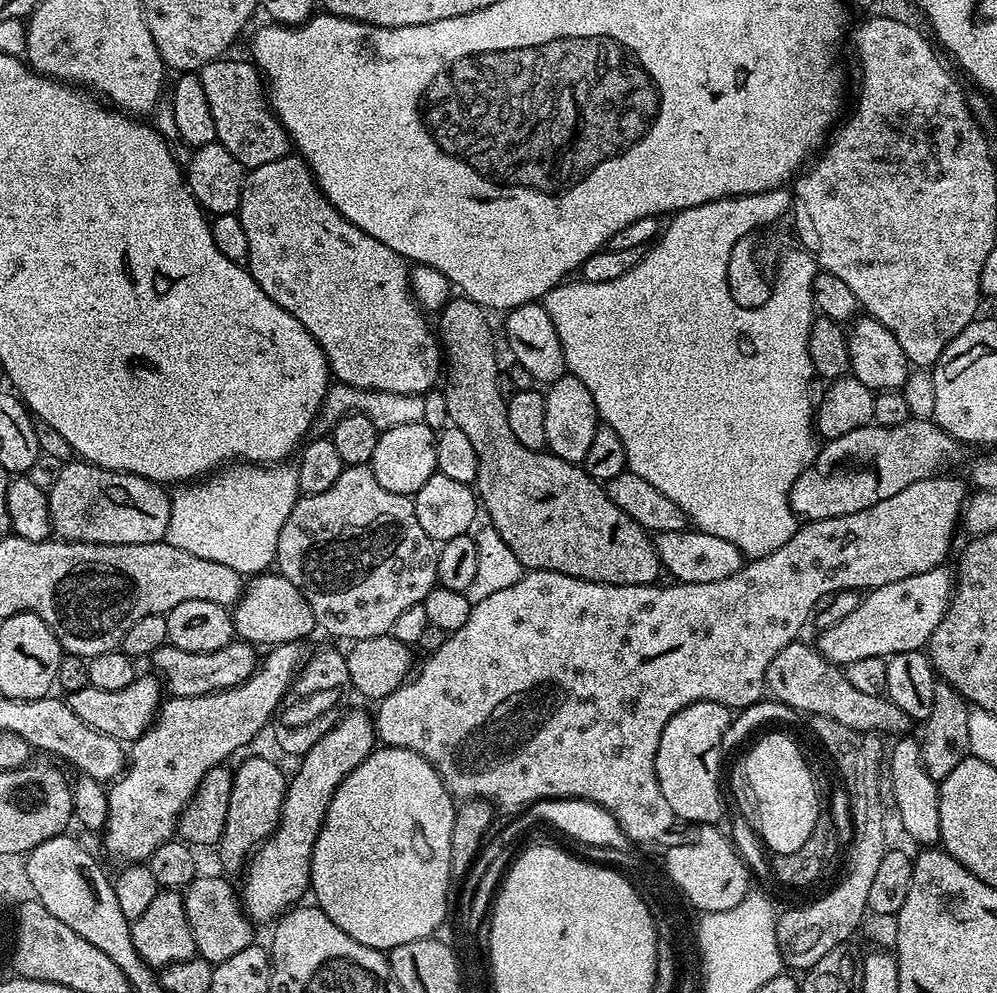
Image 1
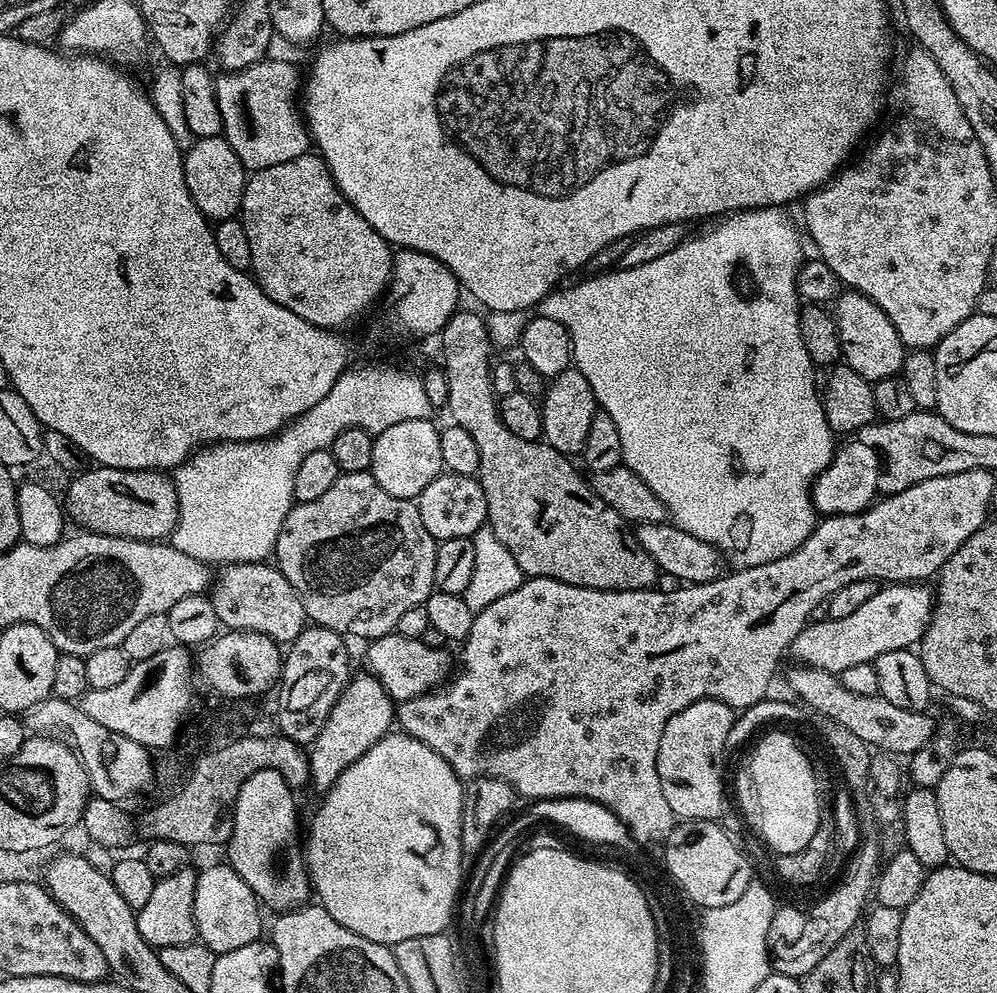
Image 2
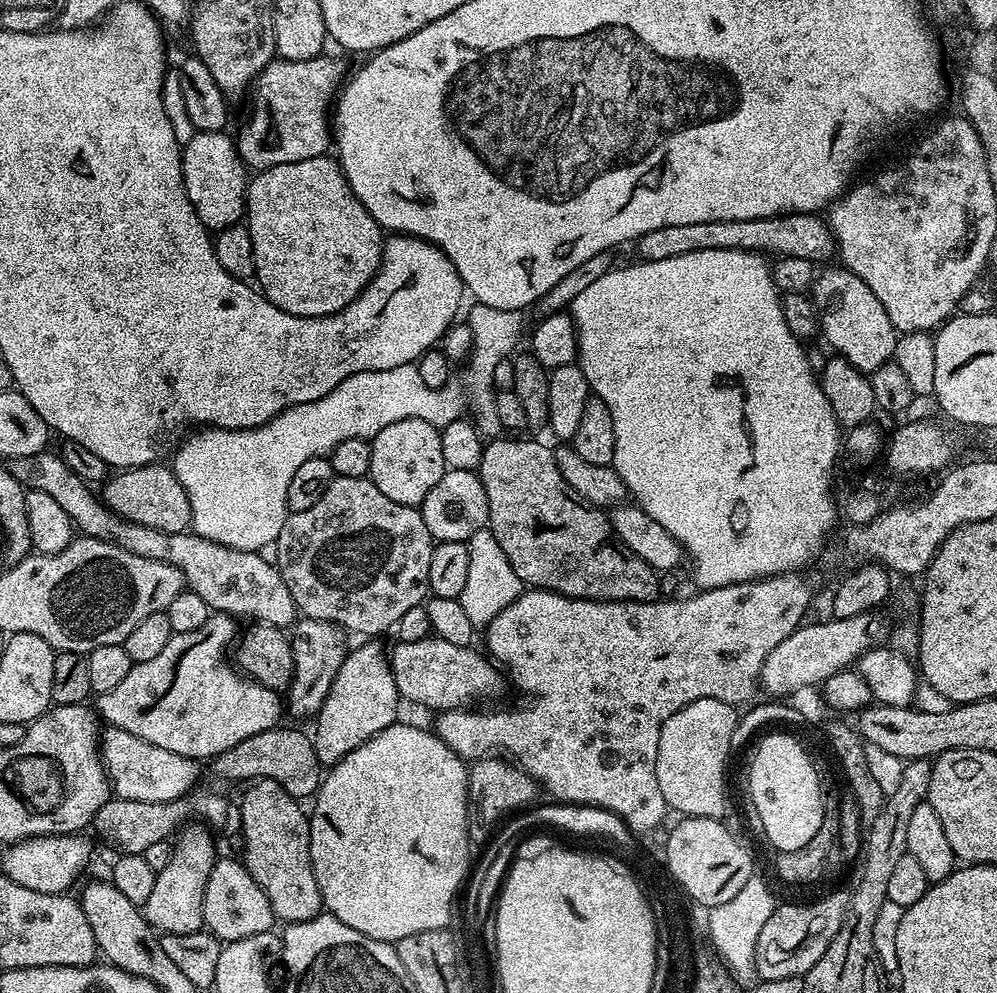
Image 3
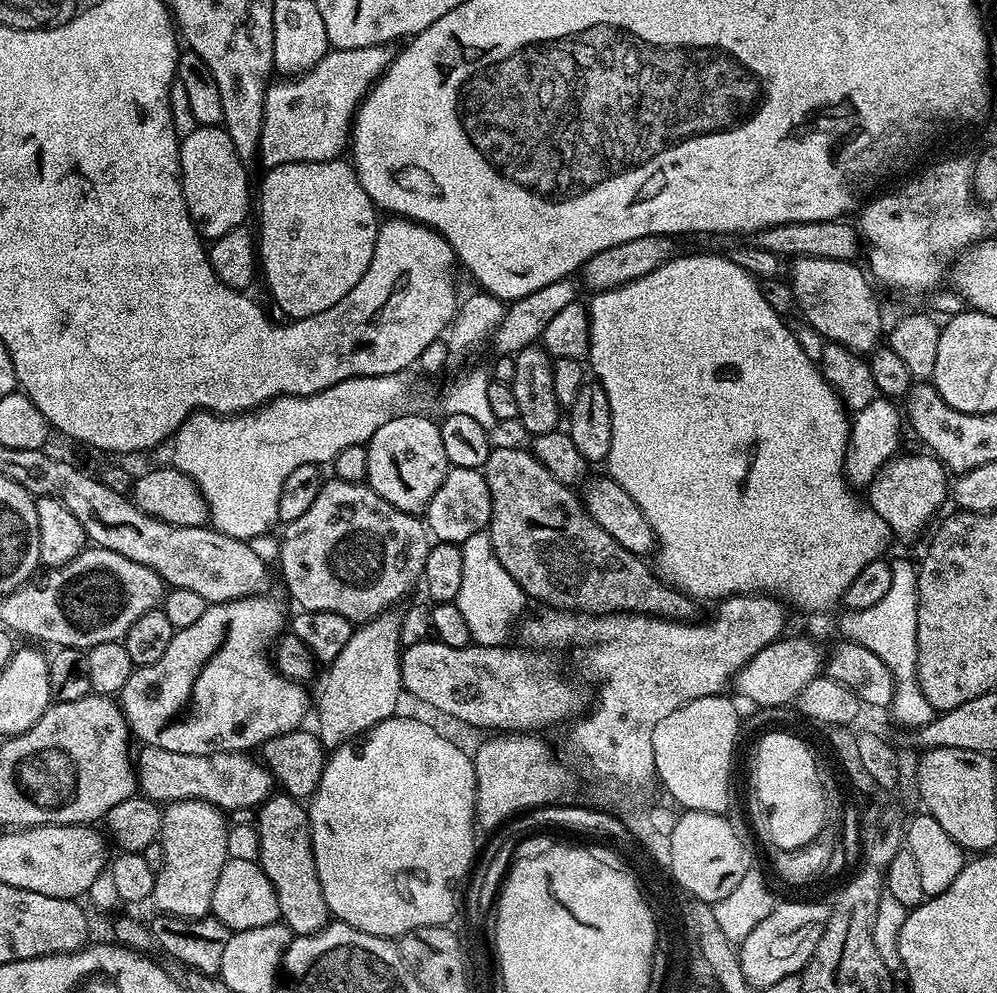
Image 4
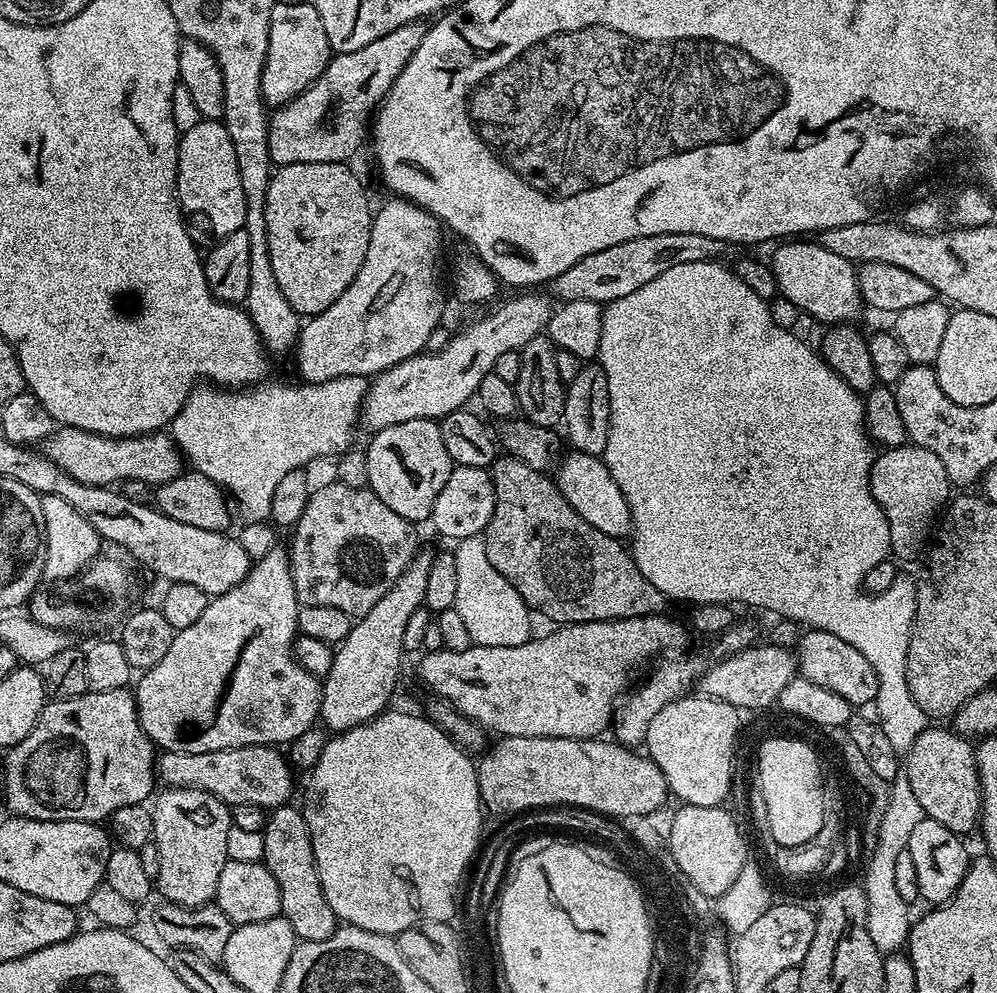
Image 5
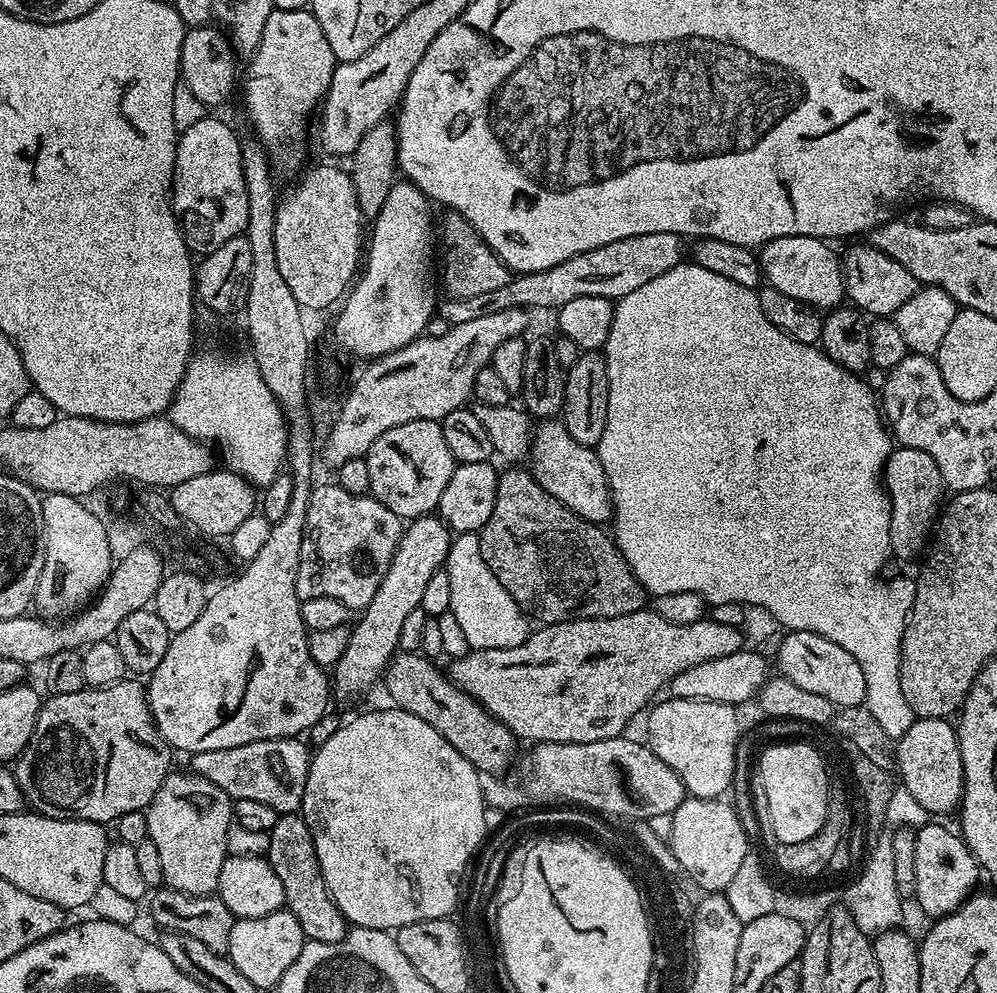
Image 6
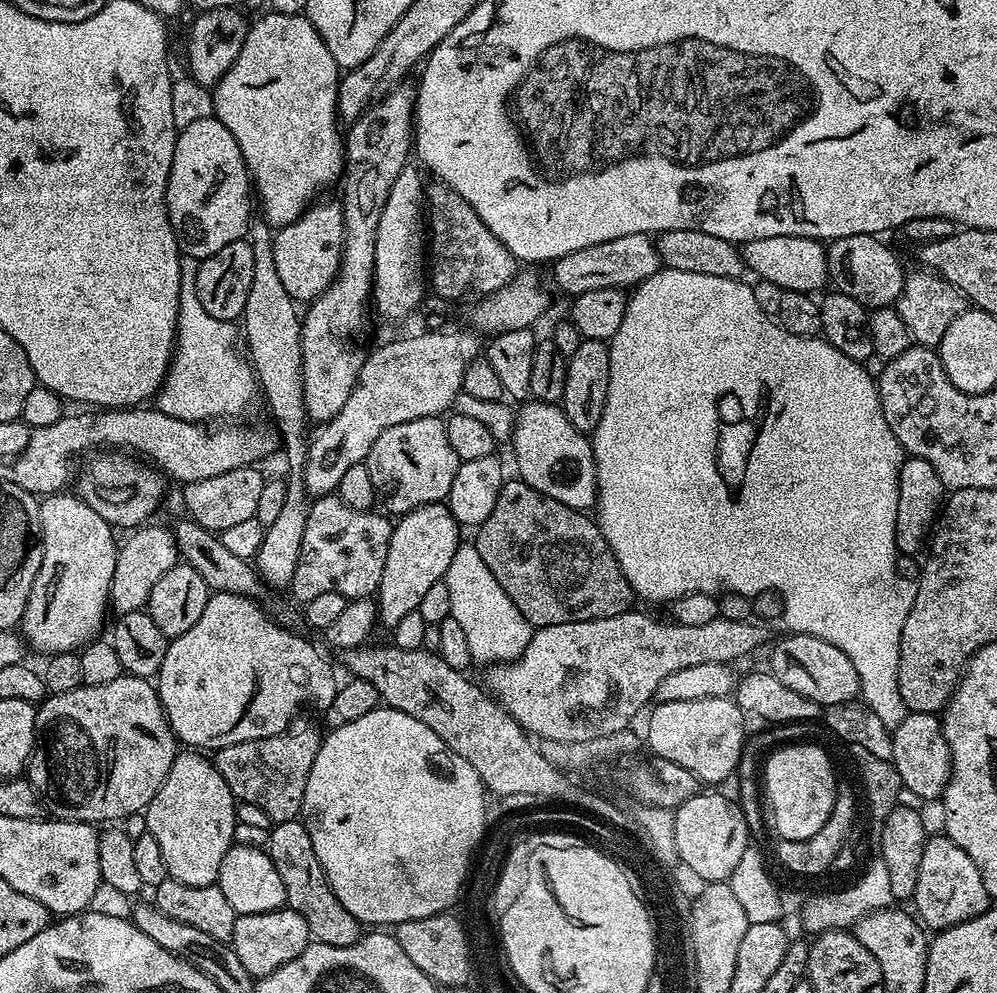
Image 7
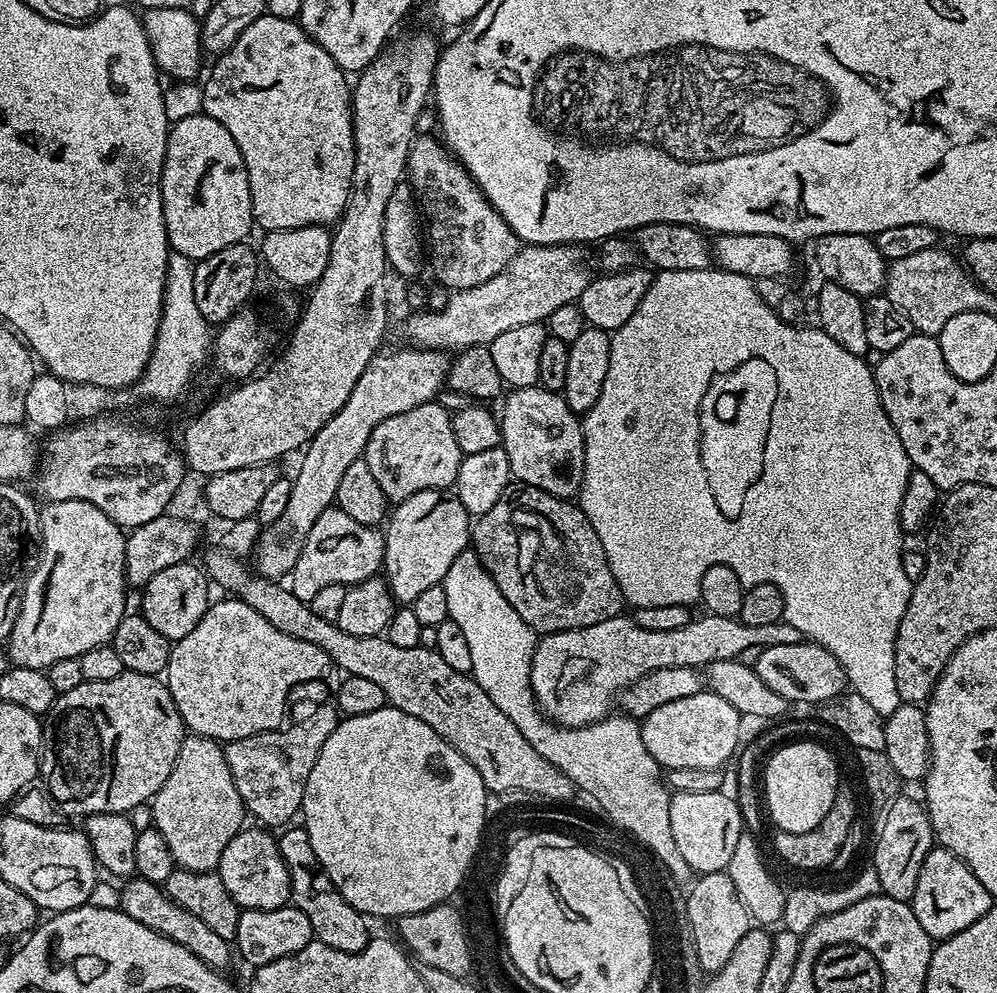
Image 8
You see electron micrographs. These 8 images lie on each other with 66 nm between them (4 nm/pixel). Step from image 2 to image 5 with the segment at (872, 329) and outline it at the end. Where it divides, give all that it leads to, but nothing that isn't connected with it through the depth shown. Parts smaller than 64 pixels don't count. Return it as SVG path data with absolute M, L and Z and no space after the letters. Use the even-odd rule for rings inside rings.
M792 238L775 245L776 253L770 257L770 263L779 295L785 296L806 315L821 320L824 326L855 321L855 316L862 309L857 265L826 250L820 243L810 244L807 240Z

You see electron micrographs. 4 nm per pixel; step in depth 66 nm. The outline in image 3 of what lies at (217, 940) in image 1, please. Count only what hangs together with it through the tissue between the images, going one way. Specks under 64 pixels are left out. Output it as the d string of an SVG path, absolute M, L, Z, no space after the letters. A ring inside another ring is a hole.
M217 859L214 870L210 870L210 878L206 878L206 894L202 898L202 914L204 928L218 937L221 942L250 938L254 934L273 931L277 923L272 912L270 898L254 882L250 870L239 860Z

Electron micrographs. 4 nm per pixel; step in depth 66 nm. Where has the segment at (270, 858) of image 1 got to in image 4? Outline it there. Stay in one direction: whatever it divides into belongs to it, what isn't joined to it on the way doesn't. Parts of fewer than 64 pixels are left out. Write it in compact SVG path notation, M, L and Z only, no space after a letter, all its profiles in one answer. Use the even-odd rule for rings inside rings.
M389 610L367 620L353 631L350 642L342 646L342 654L327 665L324 693L314 700L314 731L325 749L335 750L363 737L378 722L397 715L404 683L400 673L401 613Z

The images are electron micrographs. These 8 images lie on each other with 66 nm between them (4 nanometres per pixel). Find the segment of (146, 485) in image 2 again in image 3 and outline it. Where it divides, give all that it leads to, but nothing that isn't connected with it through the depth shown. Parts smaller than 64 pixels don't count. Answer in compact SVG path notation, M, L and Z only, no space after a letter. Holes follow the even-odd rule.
M167 463L143 464L141 468L117 471L108 476L102 489L102 499L109 510L123 516L125 520L163 532L189 531L192 515L186 490L182 490L182 482L178 482Z

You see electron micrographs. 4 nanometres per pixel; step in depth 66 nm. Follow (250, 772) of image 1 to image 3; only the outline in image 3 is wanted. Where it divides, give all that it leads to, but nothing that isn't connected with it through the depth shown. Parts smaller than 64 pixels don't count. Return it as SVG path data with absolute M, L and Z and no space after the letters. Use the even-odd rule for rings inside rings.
M257 780L249 788L252 789L240 800L240 832L244 835L242 863L250 870L254 882L262 886L266 898L270 898L277 921L290 925L321 915L324 899L310 862L309 813L305 809L303 812L301 801L286 794L278 782Z

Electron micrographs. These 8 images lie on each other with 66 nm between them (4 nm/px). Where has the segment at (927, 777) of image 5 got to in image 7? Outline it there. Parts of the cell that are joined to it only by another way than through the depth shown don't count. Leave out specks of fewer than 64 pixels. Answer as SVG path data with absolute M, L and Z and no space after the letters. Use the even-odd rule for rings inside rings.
M908 712L892 733L892 764L898 770L902 788L912 791L921 802L943 797L944 788L952 776L950 746L944 737L942 720L934 712Z

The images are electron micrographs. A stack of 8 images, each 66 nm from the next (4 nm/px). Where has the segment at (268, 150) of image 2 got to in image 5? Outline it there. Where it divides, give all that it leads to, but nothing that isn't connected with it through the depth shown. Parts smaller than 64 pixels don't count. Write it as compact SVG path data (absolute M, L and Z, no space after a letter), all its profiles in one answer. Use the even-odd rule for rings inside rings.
M423 23L407 24L406 26L398 26L398 30L390 30L390 34L382 34L382 38L370 42L370 46L362 46L362 50L350 50L349 52L337 52L333 55L332 60L328 63L328 69L318 77L318 79L308 87L302 94L298 94L292 100L288 100L285 104L279 105L271 113L268 121L268 141L270 142L270 158L273 165L293 164L294 162L338 162L343 164L351 161L351 156L360 148L360 143L365 143L366 137L370 132L370 125L374 119L374 113L379 109L380 105L388 96L388 92L394 86L394 82L398 78L398 74L402 74L402 70L406 66L406 62L410 62L410 58L414 54L414 50L418 50L418 46L422 46L422 38L426 31Z

